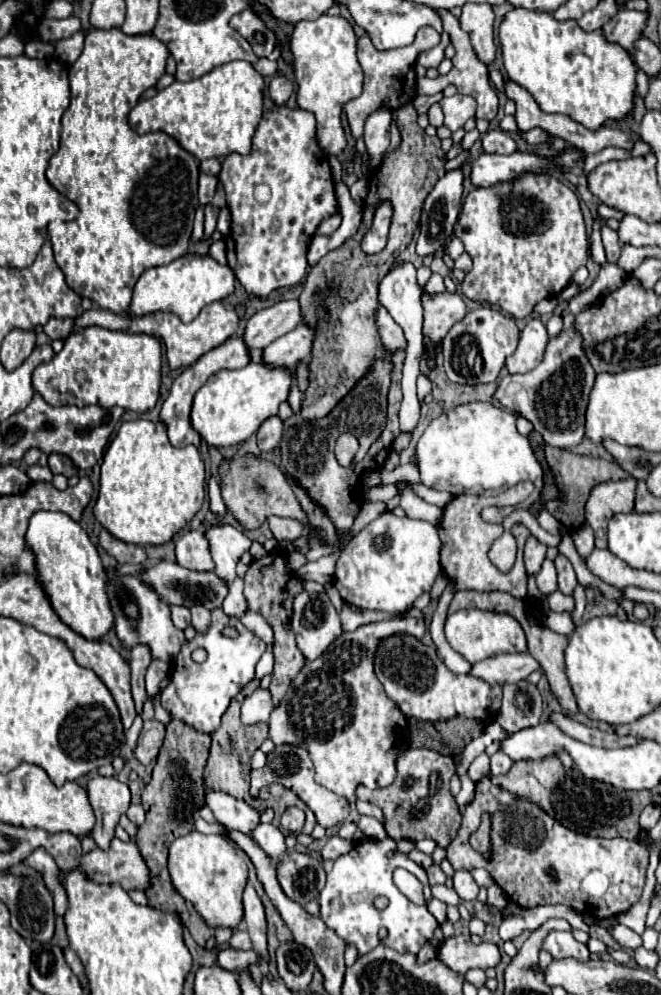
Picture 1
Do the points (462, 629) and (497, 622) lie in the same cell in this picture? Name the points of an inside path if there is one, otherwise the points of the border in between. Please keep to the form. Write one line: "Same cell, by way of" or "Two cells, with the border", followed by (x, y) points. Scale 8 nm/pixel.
Same cell, by way of (481, 626)

